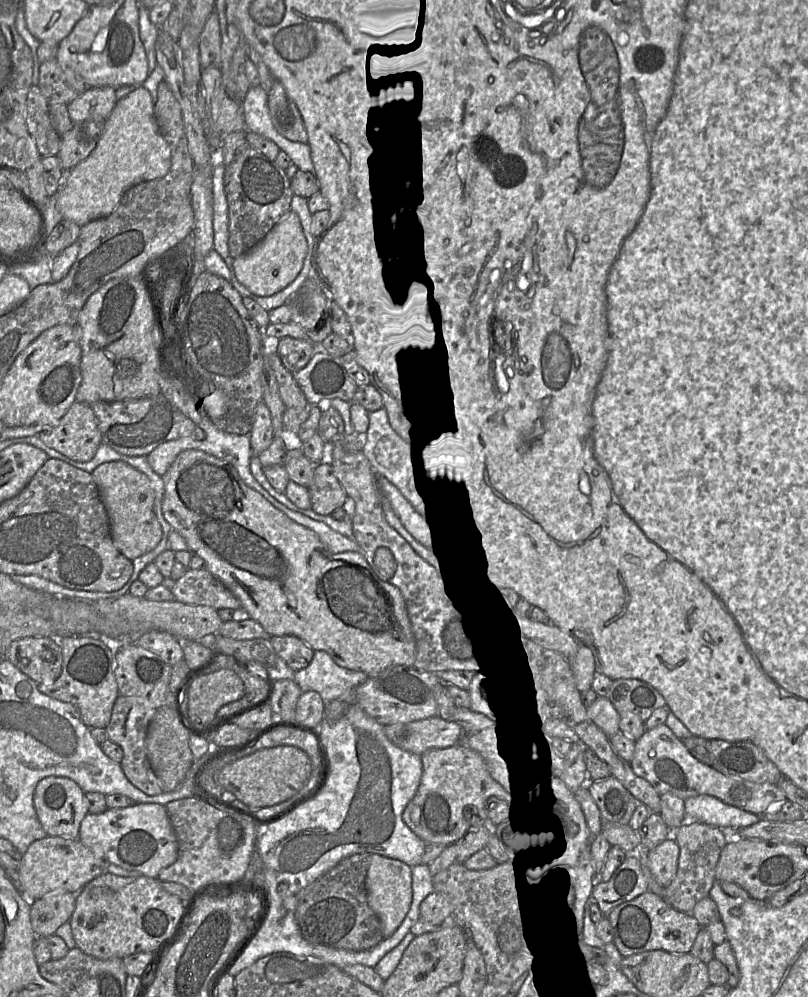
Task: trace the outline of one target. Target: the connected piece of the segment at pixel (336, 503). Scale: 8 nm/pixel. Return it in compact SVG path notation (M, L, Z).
M328 460L316 464L313 481L308 487L308 492L311 510L324 516L331 516L331 513L342 508L347 500L347 494Z

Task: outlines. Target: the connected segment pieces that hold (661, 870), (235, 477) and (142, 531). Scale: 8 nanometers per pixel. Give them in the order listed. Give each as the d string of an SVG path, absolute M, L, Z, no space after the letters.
M666 839L657 847L644 851L644 864L661 886L669 885L678 869L680 849L674 839Z
M188 449L180 452L163 475L163 480L164 497L161 508L165 520L184 538L188 551L204 560L205 568L238 598L241 608L248 612L252 620L260 623L269 636L296 636L314 651L327 652L339 666L364 672L369 677L375 677L393 666L414 665L416 644L404 597L396 586L378 577L361 552L329 552L314 531L289 519L259 492L247 486L230 463L201 450Z
M124 461L102 463L92 476L109 517L112 540L121 554L132 561L154 549L161 540L162 529L152 508L148 477Z

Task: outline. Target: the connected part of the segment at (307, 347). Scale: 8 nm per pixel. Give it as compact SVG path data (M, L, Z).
M284 337L277 341L276 352L284 366L296 373L304 368L319 349L319 345L310 340L301 340L293 337Z

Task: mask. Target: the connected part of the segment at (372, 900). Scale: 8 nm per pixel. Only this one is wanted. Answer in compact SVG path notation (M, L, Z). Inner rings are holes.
M372 854L365 886L368 905L379 918L383 937L387 938L400 926L410 909L412 902L412 867L397 859Z

